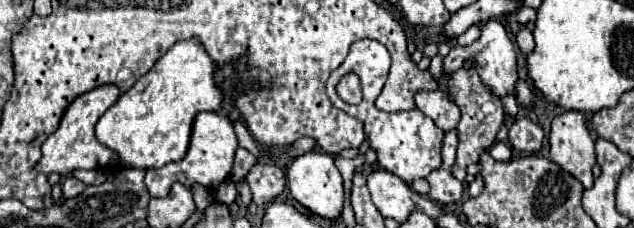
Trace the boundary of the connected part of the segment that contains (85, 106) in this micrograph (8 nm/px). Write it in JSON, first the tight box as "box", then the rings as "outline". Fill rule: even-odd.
{"box":[37,86,121,176],"outline":[[[99,86],[87,94],[81,94],[77,100],[71,102],[71,106],[65,110],[59,128],[45,140],[43,144],[43,158],[37,164],[37,170],[43,174],[51,174],[51,172],[59,172],[61,176],[71,174],[75,168],[85,168],[85,170],[105,170],[113,164],[119,162],[119,156],[103,146],[101,142],[97,142],[95,138],[95,122],[119,100],[121,92],[117,86]]]}

